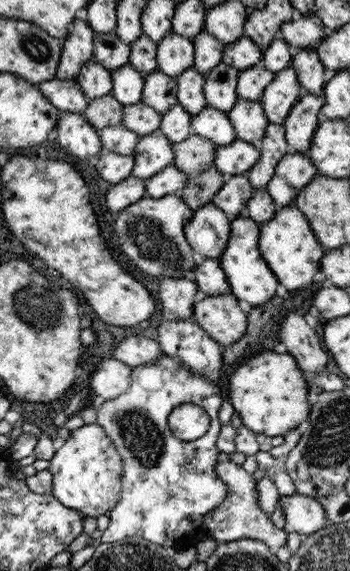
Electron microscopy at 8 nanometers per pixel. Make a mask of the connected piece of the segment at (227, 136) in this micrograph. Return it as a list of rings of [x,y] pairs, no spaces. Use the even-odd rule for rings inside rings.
[[[209,106],[191,115],[190,131],[216,147],[230,145],[236,138],[226,114]]]

